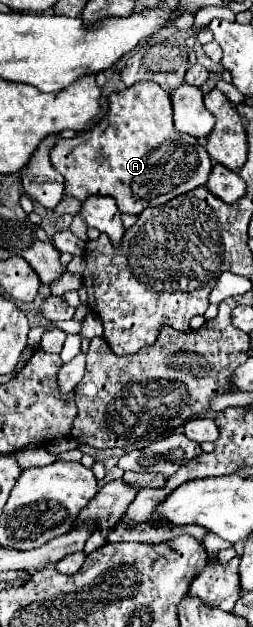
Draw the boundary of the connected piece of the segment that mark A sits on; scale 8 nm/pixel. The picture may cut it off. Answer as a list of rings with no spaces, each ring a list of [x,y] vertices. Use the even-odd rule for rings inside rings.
[[[136,83],[120,93],[108,97],[108,113],[88,131],[80,133],[74,139],[60,139],[50,151],[50,161],[58,173],[64,175],[64,193],[86,201],[90,195],[110,195],[116,199],[120,213],[140,215],[146,207],[162,205],[182,193],[188,193],[196,187],[202,187],[210,175],[212,163],[206,149],[192,135],[178,133],[172,121],[172,103],[170,93],[156,83]]]

